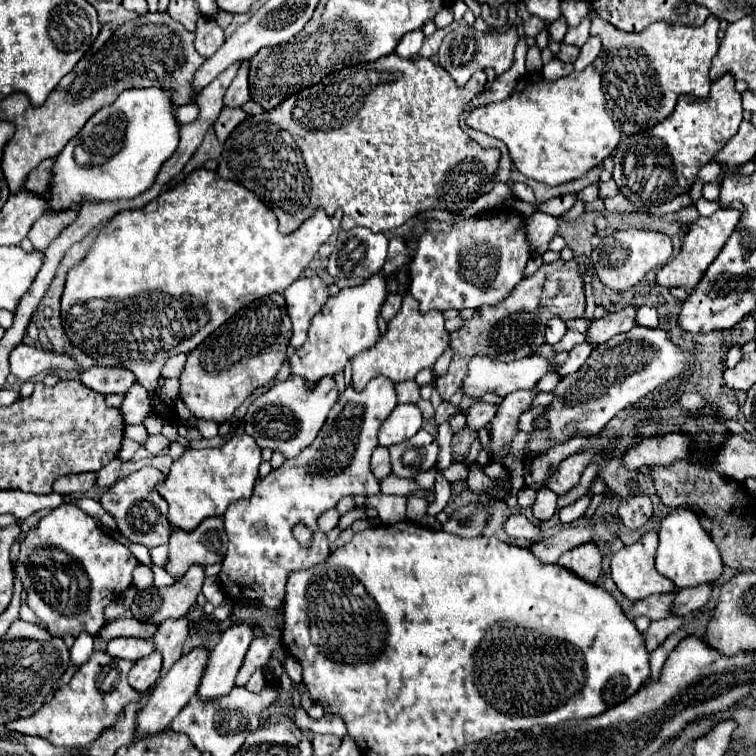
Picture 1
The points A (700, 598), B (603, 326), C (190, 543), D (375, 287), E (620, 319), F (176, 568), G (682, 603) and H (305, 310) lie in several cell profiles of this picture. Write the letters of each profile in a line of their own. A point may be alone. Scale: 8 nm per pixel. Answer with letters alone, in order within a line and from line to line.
A G
B E
C F
D
H

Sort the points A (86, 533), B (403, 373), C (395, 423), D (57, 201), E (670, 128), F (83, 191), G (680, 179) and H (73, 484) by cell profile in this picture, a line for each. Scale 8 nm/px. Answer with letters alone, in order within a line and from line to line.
A
B
C
D F
E G
H

